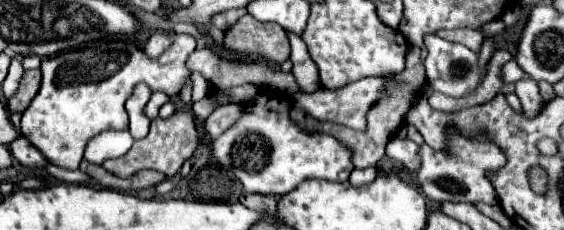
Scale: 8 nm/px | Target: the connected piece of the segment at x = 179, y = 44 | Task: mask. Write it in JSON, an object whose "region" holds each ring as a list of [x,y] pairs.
{"region":[[[177,34],[169,50],[157,60],[151,60],[133,42],[123,38],[107,38],[91,42],[75,52],[63,52],[41,62],[41,90],[23,112],[21,134],[47,158],[65,170],[77,170],[87,142],[105,130],[125,128],[125,100],[135,84],[145,82],[153,92],[177,96],[185,78],[191,74],[185,68],[189,54],[197,48],[191,34]]]}

